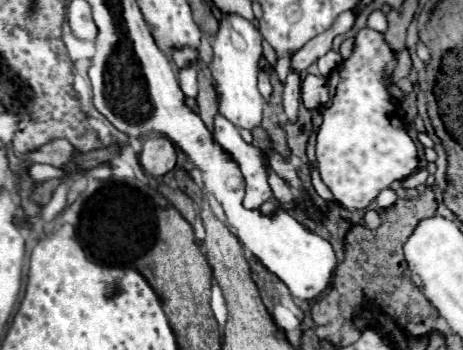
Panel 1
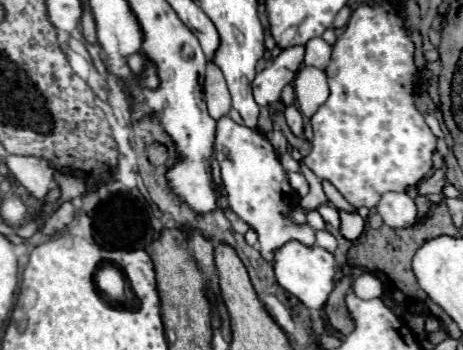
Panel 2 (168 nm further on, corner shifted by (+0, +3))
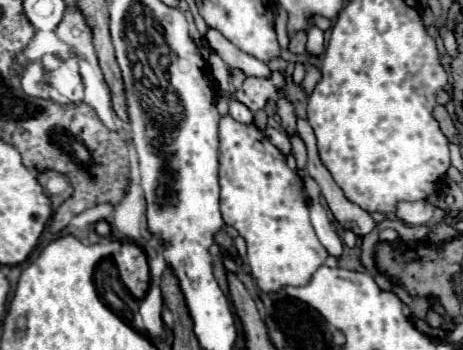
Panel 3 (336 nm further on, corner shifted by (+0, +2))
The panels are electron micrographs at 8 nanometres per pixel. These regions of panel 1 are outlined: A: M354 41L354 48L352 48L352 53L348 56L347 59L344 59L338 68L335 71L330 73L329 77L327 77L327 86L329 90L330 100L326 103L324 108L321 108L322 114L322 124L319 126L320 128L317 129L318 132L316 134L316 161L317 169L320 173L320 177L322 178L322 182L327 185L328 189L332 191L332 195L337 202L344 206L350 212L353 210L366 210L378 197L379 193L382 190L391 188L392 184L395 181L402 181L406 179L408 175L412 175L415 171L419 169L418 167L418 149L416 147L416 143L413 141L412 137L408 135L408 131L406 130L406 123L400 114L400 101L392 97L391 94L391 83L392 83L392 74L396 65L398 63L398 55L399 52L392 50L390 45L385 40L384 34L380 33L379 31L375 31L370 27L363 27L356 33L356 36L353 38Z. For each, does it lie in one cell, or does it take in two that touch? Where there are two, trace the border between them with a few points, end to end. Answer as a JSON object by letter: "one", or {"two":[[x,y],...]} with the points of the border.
{"A":"one"}

